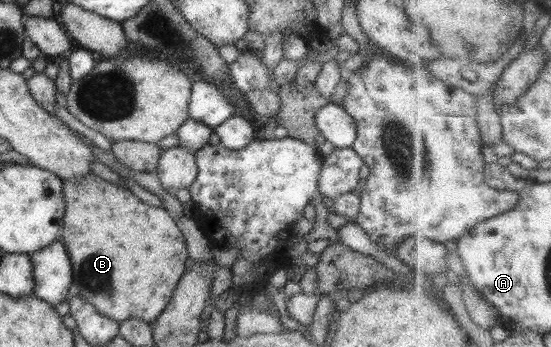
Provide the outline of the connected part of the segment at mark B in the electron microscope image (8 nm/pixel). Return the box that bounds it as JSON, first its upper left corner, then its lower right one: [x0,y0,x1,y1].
[62,172,189,324]

